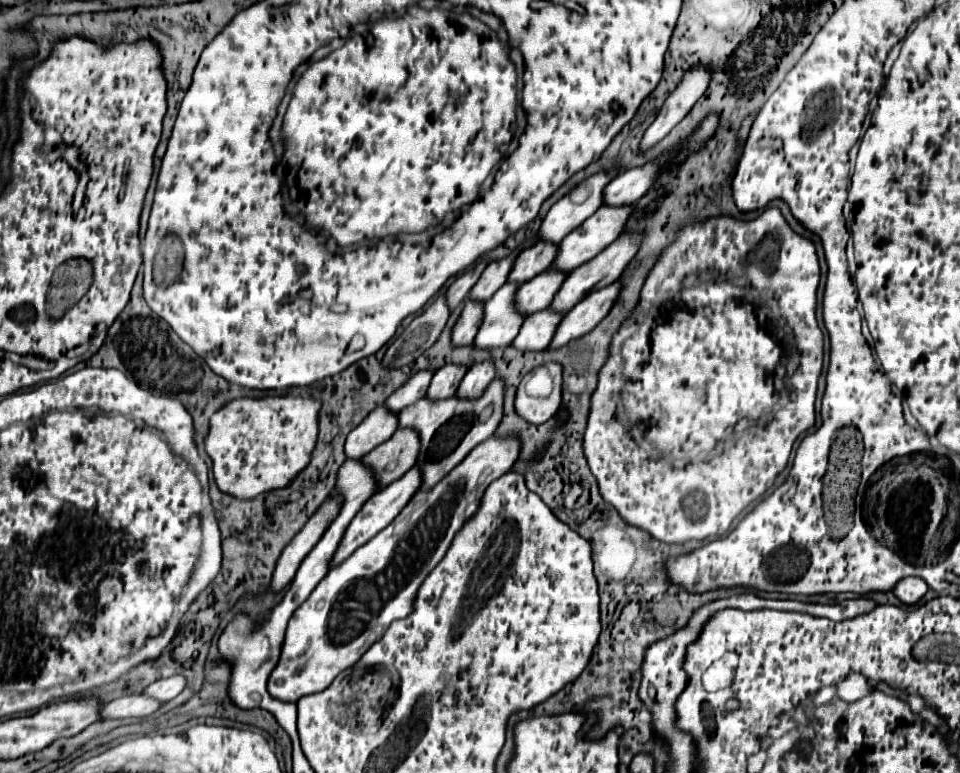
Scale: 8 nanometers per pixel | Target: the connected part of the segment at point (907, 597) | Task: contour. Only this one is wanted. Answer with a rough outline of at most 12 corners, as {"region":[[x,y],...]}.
{"region":[[901,578],[893,594],[915,604],[925,592],[921,578]]}

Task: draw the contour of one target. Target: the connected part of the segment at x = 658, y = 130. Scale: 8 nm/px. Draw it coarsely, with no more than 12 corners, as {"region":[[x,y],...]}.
{"region":[[693,66],[645,130],[647,152],[687,116],[709,86],[707,68]]}

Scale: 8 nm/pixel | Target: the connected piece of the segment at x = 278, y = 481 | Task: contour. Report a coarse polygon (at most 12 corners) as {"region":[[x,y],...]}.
{"region":[[237,398],[205,450],[221,492],[253,498],[309,464],[317,400]]}

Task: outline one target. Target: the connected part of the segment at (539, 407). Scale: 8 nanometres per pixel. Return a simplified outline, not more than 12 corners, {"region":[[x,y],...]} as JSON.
{"region":[[549,364],[545,398],[517,388],[515,412],[529,424],[547,422],[561,406],[561,366]]}

